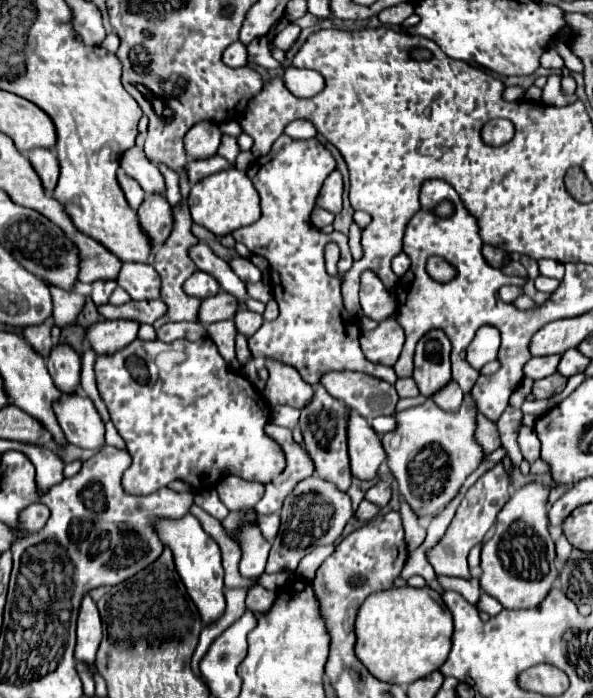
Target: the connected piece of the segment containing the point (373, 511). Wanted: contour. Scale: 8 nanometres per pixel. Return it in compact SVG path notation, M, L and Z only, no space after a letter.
M362 500L360 508L356 512L356 518L360 518L360 520L372 520L378 514L380 514L380 506L376 506L376 504L368 502L368 500Z

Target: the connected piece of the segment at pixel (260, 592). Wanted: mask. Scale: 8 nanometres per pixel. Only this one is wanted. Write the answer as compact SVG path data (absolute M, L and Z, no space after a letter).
M254 586L248 596L246 596L246 606L252 610L252 612L264 612L264 610L270 610L270 606L274 604L276 600L276 594L262 588L262 586Z

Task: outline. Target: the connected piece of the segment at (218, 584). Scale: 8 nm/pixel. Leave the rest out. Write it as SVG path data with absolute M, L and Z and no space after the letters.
M186 514L180 520L160 520L156 524L156 530L160 534L160 540L166 546L170 546L170 550L174 554L176 570L188 590L188 596L192 598L192 602L196 604L196 608L200 612L202 624L208 626L208 624L218 622L226 610L224 568L222 568L218 544L212 538L208 538L208 534L202 530L198 518L194 518L192 514Z

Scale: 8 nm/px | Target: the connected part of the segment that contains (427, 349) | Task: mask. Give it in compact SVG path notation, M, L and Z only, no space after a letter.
M428 330L416 344L414 380L426 398L450 382L450 352L452 344L444 330Z

